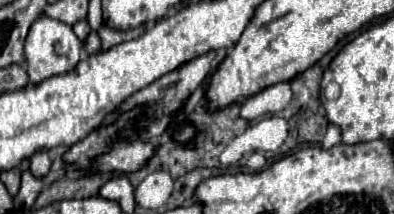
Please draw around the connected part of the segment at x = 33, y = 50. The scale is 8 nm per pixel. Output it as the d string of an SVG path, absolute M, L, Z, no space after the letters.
M40 16L26 38L26 70L30 76L32 84L40 84L42 80L56 76L56 74L64 74L74 70L74 66L80 60L80 50L82 50L82 42L78 40L78 36L72 32L72 28L60 20L54 20L50 16Z

